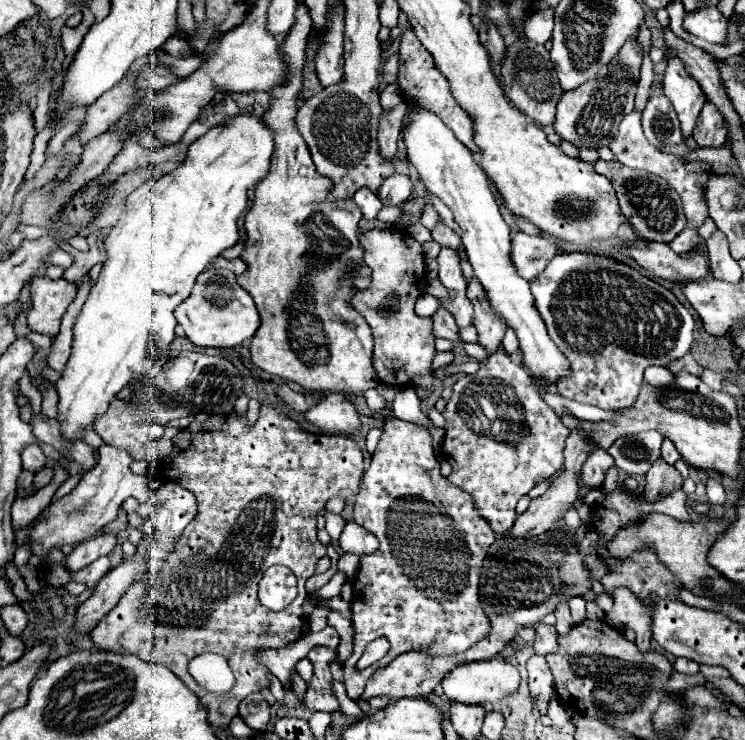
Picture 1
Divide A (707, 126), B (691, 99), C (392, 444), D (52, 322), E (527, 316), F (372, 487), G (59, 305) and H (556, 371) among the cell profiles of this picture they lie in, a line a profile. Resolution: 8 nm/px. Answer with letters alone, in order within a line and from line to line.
A
B
C F
D G
E H

